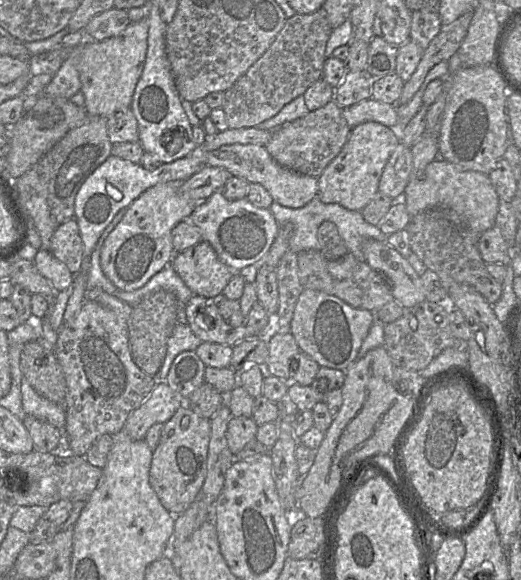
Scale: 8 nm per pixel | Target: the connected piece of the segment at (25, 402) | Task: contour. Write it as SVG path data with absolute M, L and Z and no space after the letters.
M22 374L22 405L27 415L44 420L56 428L63 430L66 422L66 410L46 398L40 396Z

